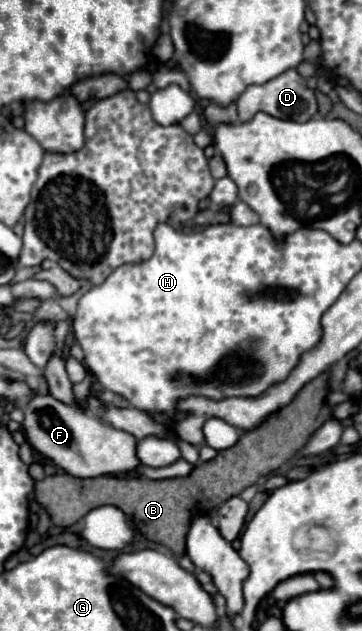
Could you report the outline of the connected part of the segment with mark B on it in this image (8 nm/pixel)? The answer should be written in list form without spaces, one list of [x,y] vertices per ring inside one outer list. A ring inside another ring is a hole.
[[[324,372],[312,382],[308,382],[288,406],[280,408],[258,428],[244,432],[240,440],[226,452],[220,450],[218,456],[210,462],[198,464],[190,472],[190,476],[178,480],[150,480],[144,476],[100,476],[82,480],[72,478],[70,474],[54,474],[34,484],[36,502],[48,512],[50,522],[60,528],[76,524],[96,506],[116,506],[132,520],[132,524],[142,536],[170,548],[176,556],[184,556],[190,520],[198,512],[212,514],[222,502],[226,502],[232,496],[238,496],[242,490],[256,484],[262,476],[278,470],[284,462],[288,462],[300,452],[308,438],[328,418],[332,418],[332,408],[324,402],[324,396],[328,392],[328,376],[330,374]]]

